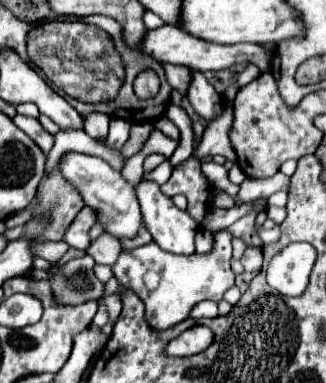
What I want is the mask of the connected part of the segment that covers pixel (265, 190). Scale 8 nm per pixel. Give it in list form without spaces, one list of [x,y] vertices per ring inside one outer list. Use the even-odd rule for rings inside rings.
[[[278,172],[276,176],[266,178],[266,180],[246,178],[246,180],[240,184],[238,204],[246,204],[246,202],[252,202],[252,200],[256,200],[256,198],[268,198],[268,196],[272,196],[272,194],[274,194],[276,190],[280,190],[280,188],[286,188],[286,190],[288,190],[288,184],[290,184],[290,178],[284,176],[282,172]]]

